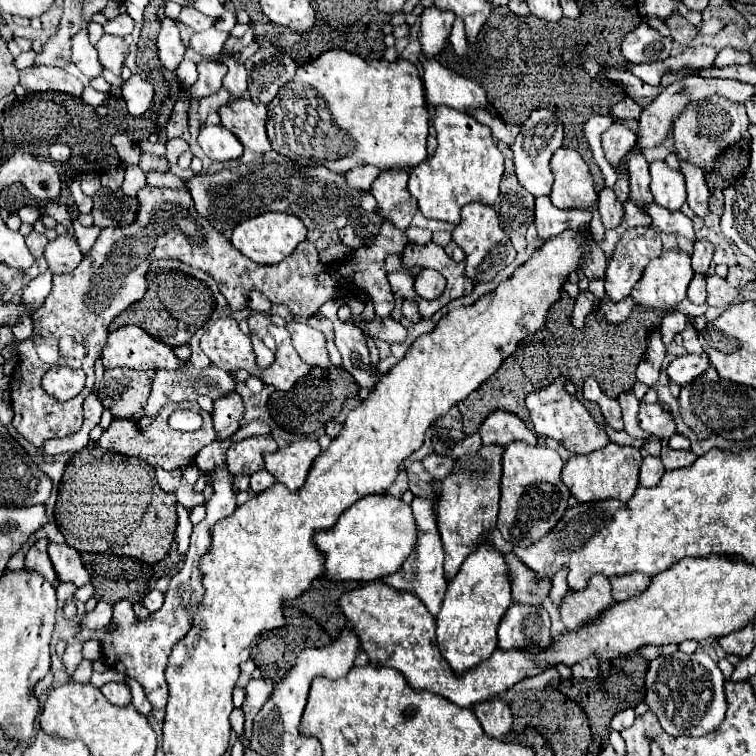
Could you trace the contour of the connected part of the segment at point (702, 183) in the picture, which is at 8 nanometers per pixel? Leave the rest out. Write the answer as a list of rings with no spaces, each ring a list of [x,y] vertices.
[[[681,161],[681,171],[685,175],[685,181],[687,181],[687,203],[689,207],[693,209],[693,213],[701,219],[705,219],[711,211],[709,211],[709,187],[707,187],[707,181],[705,181],[705,171],[691,165],[691,163],[685,163]]]

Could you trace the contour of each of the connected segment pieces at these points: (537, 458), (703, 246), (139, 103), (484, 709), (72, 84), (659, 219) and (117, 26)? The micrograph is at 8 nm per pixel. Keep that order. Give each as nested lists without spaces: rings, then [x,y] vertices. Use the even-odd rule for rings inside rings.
[[[513,441],[503,451],[503,477],[501,477],[501,509],[497,529],[503,539],[511,545],[527,547],[537,541],[541,535],[551,531],[567,509],[569,489],[561,481],[563,459],[557,451],[527,445],[521,441]]]
[[[697,239],[695,241],[695,249],[693,249],[693,255],[691,255],[691,261],[693,261],[693,271],[695,273],[707,273],[709,269],[709,263],[713,259],[713,253],[715,253],[715,245],[707,239]]]
[[[131,75],[123,83],[121,93],[123,93],[123,101],[127,103],[127,111],[135,117],[143,115],[149,109],[149,103],[153,99],[151,83],[147,83],[141,75]]]
[[[489,699],[489,701],[483,701],[483,703],[477,703],[473,707],[481,727],[485,729],[485,733],[489,737],[503,737],[509,733],[511,729],[511,723],[513,723],[513,717],[511,717],[511,711],[509,711],[509,705],[499,701],[499,699]]]
[[[35,65],[35,67],[27,67],[27,69],[19,71],[19,75],[21,75],[21,87],[29,93],[63,91],[63,93],[81,97],[81,91],[83,91],[83,85],[79,83],[79,79],[71,73],[67,73],[65,69]]]
[[[651,203],[649,209],[647,209],[649,217],[653,219],[653,227],[661,233],[675,233],[675,235],[681,235],[689,241],[695,241],[695,231],[693,231],[693,223],[687,215],[683,215],[681,211],[667,211],[663,207],[659,207],[657,203]]]
[[[121,13],[121,15],[117,15],[115,19],[111,19],[111,21],[107,21],[105,23],[105,33],[109,33],[109,35],[119,35],[119,37],[125,37],[125,35],[129,35],[131,31],[133,31],[133,19],[129,17],[129,13]]]

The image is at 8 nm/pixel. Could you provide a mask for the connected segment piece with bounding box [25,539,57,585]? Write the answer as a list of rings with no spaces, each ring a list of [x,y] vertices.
[[[39,539],[39,541],[29,549],[29,553],[27,553],[27,557],[25,557],[25,569],[35,571],[35,573],[39,573],[41,577],[45,577],[45,581],[49,581],[51,585],[57,585],[57,573],[55,573],[55,569],[53,569],[53,563],[49,561],[47,545],[49,545],[47,539]]]

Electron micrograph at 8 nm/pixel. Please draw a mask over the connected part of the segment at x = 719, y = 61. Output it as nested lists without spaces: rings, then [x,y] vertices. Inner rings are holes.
[[[725,47],[715,57],[715,67],[725,67],[725,65],[733,65],[733,63],[751,63],[751,55],[747,51]]]

